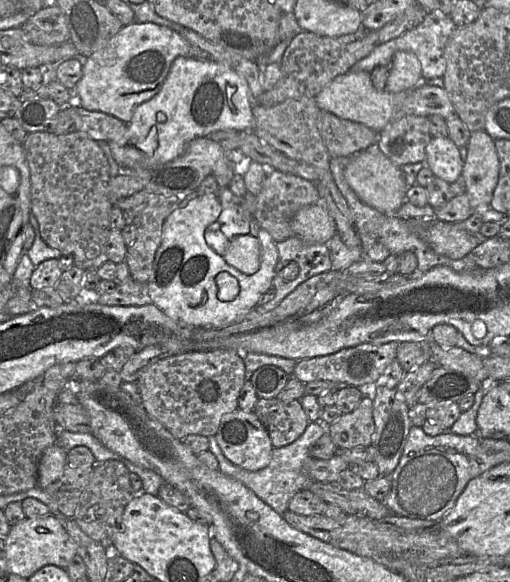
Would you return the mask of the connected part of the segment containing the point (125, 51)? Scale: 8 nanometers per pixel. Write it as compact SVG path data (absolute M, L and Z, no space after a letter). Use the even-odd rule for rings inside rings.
M134 22L123 27L103 49L82 59L83 75L73 90L74 101L86 110L103 112L128 124L135 109L161 90L173 61L179 56L193 57L193 51L187 40L178 32L154 23Z

